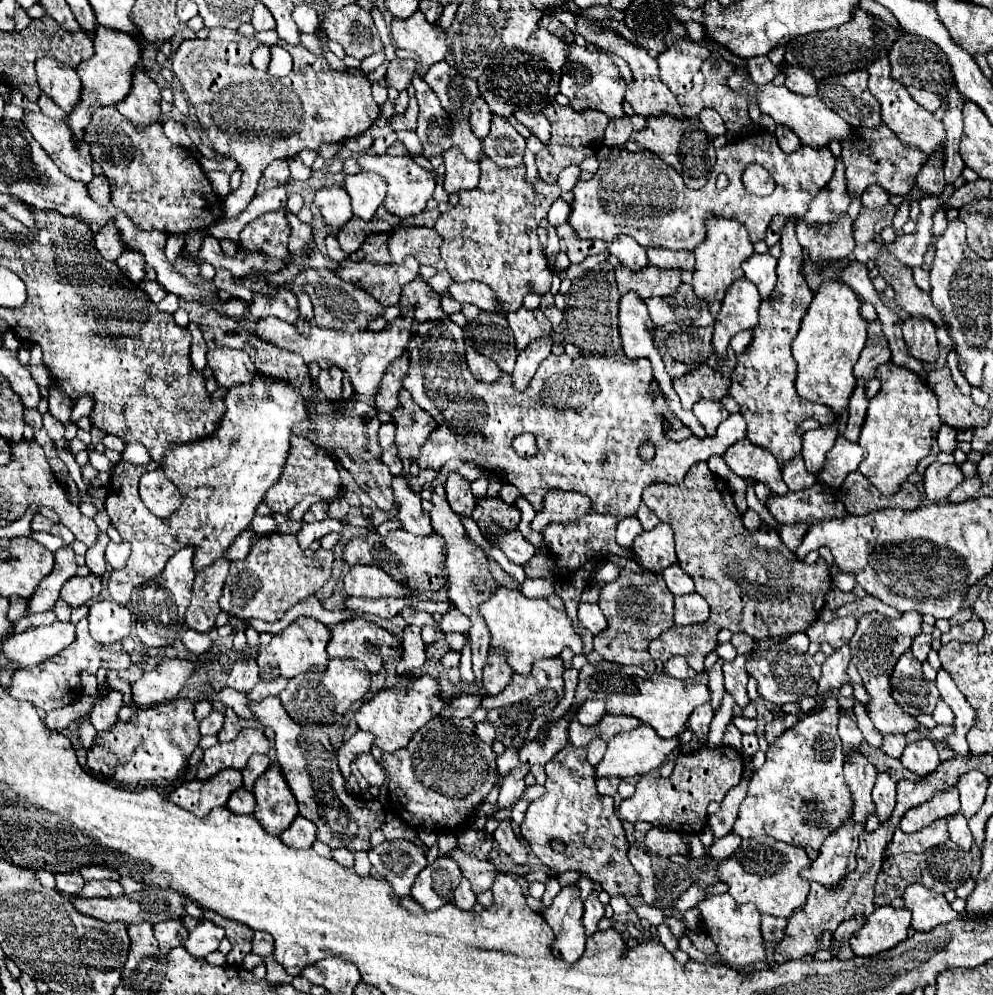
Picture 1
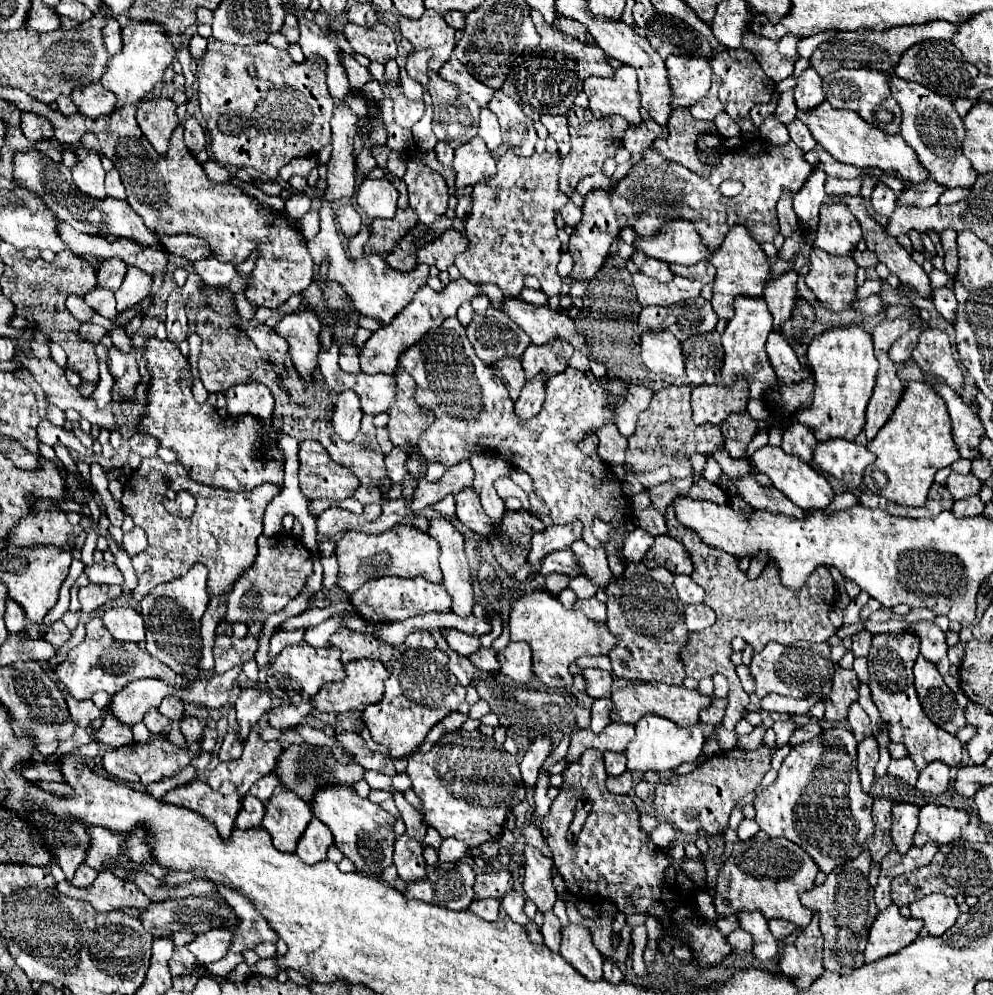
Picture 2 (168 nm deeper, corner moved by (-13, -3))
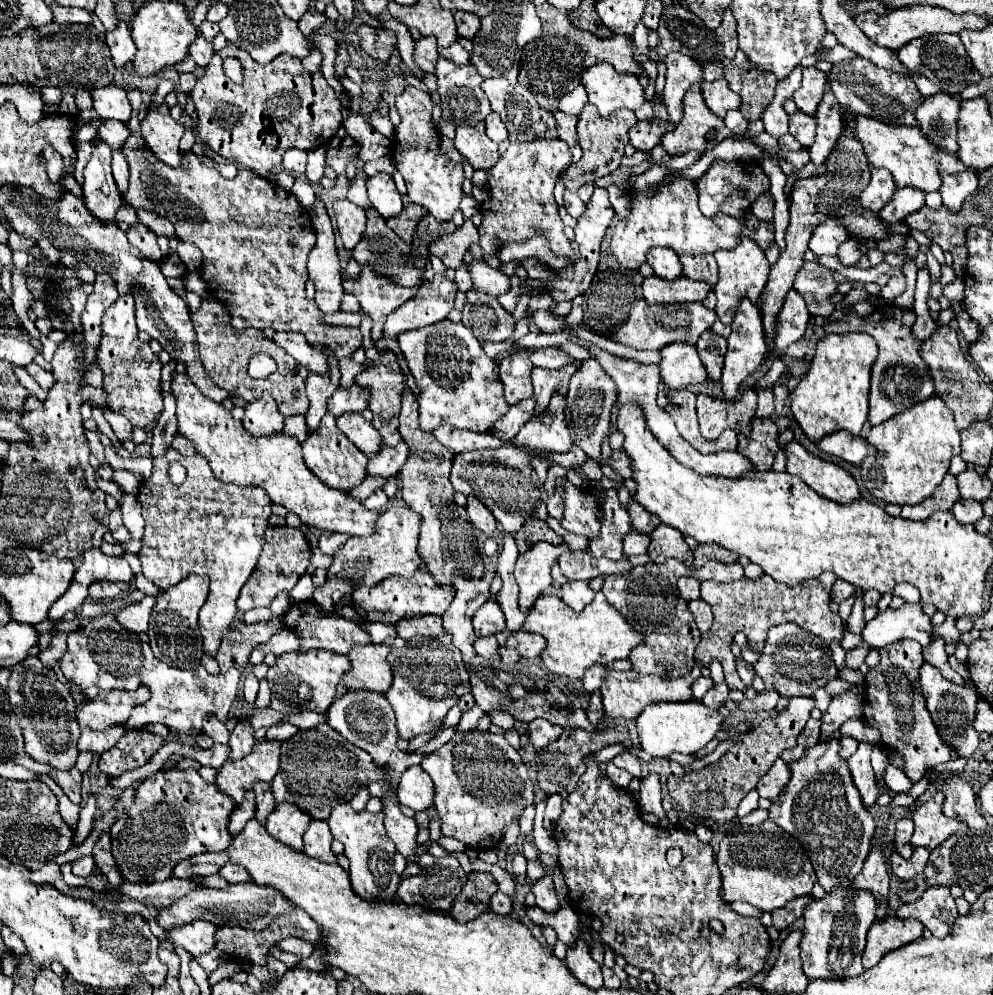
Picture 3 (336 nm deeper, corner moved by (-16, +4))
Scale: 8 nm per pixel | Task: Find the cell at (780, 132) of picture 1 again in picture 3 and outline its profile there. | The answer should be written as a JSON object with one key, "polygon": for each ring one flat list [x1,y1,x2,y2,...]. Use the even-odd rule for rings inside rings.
{"polygon":[[796,111,790,115,790,135,804,147,810,147,814,143,814,131,816,131,816,119,804,115,802,111]]}

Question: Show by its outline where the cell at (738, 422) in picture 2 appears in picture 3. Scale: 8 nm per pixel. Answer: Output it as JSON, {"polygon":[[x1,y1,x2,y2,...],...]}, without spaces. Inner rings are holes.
{"polygon":[[752,419,752,427,748,435,738,437,738,451,748,457,756,469,768,471,774,463,776,453,780,451,778,441,776,441,778,427,772,419]]}

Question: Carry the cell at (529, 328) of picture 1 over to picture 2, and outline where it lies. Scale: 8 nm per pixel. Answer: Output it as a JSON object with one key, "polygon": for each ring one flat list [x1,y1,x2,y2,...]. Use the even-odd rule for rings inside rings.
{"polygon":[[553,342,553,346,529,346,523,354,523,370,527,380,533,380,535,376,543,374,543,380,551,378,553,374,563,372,569,366,569,358,573,354,571,346,565,346,565,342]]}

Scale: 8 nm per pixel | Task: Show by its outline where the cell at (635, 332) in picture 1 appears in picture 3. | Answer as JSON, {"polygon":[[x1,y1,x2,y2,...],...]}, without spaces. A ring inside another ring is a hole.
{"polygon":[[672,343,660,349,660,357,660,373,670,389,678,389,688,383,702,383,708,379,694,345]]}

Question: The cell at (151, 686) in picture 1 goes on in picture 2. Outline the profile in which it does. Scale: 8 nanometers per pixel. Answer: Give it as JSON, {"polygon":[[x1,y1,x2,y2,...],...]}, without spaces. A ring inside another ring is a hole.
{"polygon":[[137,680,129,682,121,692,111,696,109,700,109,712,123,724,133,726,143,720,145,712,153,706,159,706,159,702,175,694,173,686,159,680]]}

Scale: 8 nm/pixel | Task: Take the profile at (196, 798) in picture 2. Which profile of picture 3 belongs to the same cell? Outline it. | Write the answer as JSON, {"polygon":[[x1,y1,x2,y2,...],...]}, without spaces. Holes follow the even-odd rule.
{"polygon":[[174,767,170,771,158,771,156,775,144,779,136,789,134,807,128,811,128,815,118,817,118,821,110,829,112,855,118,869,122,871,122,877,126,881,164,881,172,875,172,869,178,861,206,851,224,851,232,841,228,819,234,809,236,801,218,791,214,783,204,781,196,769,182,771]]}

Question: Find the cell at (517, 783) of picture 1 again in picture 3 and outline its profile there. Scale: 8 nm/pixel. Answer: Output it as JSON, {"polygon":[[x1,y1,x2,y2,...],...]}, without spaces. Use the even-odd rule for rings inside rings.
{"polygon":[[534,719,528,723,528,735,530,735,530,743,532,743,534,751,540,751,544,745,558,739,562,735,562,731,564,729,560,725,554,725,546,719]]}

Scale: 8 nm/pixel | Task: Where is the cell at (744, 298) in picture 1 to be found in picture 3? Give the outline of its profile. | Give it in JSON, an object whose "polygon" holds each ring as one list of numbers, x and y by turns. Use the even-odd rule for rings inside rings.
{"polygon":[[742,299,736,317,732,321,732,333,728,337,728,351,724,357,724,371,722,371,722,385,724,385,724,393,726,393,726,401,732,401,736,397,738,385,750,375,754,373,760,365,766,363,766,359,770,357,768,345,766,345,766,335,762,329,762,311,756,303,752,303,750,299]]}

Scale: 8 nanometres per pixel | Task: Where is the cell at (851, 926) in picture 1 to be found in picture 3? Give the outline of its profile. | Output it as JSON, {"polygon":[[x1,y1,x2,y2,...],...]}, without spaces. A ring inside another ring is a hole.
{"polygon":[[916,847,910,859,902,859,900,855,894,853,894,855,890,857,890,869,892,869,892,873,894,873,898,879,908,881,908,879,912,879,914,875,918,875,920,871,924,871,926,861,928,861,928,855,930,855,930,851,928,851,926,847]]}

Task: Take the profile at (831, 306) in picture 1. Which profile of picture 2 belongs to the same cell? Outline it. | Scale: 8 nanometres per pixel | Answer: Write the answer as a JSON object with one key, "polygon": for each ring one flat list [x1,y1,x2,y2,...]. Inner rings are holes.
{"polygon":[[839,326,817,336,807,348,807,360,813,370,813,400,807,408,793,414,793,422,809,426,819,442,843,438,853,442,863,430,865,408,875,386,879,362,873,354,873,340,859,326]]}

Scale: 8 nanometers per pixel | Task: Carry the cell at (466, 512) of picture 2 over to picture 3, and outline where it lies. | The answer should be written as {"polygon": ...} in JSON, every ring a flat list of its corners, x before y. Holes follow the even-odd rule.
{"polygon":[[468,497,466,511,468,511,470,521,472,521,480,531,484,531,488,537,496,531,496,519,494,519,494,515,492,515,492,513,488,511,488,507,484,507,484,503,480,503,476,497]]}

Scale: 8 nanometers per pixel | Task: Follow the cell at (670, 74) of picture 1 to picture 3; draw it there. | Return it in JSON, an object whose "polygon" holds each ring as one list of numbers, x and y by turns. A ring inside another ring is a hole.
{"polygon":[[672,53,664,57,666,65,666,87,664,87,664,103,672,123,678,123,682,117,682,97,694,85,700,83,704,77,704,69,692,57]]}

